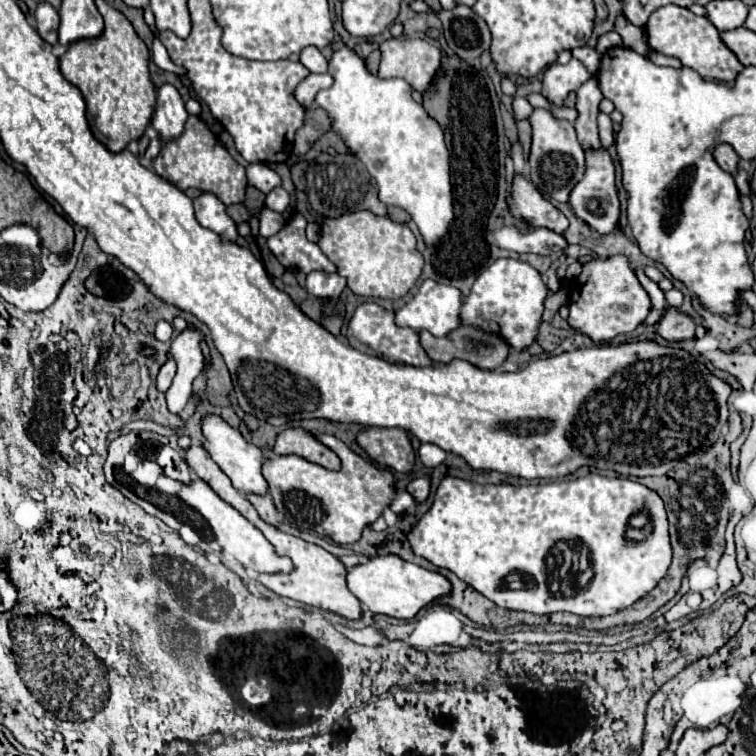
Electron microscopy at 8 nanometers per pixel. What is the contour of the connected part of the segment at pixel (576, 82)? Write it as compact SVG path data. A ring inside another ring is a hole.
M571 59L567 65L561 65L561 63L553 63L545 69L543 73L543 87L541 87L541 95L557 105L557 107L563 107L563 101L565 97L571 93L571 91L577 91L587 79L591 79L591 73L587 71L587 67L577 61L577 59Z

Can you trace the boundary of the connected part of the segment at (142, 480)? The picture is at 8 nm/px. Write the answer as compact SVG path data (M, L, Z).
M144 460L131 477L141 486L154 488L163 470L155 461Z

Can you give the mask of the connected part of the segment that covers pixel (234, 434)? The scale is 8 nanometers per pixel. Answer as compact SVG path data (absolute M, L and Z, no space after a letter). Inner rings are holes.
M205 415L201 419L201 431L205 437L205 449L211 455L211 459L221 467L221 471L231 479L233 487L241 493L257 493L265 495L269 491L265 477L261 475L263 465L263 453L253 443L247 443L239 429L233 429L229 423L225 423L219 415Z

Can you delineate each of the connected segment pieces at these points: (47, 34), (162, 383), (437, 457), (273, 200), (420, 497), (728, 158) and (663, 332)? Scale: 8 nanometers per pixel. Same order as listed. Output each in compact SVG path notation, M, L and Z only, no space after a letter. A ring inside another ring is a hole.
M39 3L37 11L35 11L35 19L37 19L37 33L51 45L57 43L57 31L61 25L59 13L51 3Z
M169 355L169 361L161 367L161 371L157 375L157 391L165 393L171 387L173 377L175 377L175 359Z
M431 443L421 445L417 449L417 455L419 455L419 459L423 461L425 467L437 467L445 459L445 451L439 449L437 445L431 445Z
M275 187L275 189L273 189L269 195L267 195L265 205L267 205L271 211L283 213L283 211L289 207L289 201L291 201L289 193L287 193L283 187Z
M429 475L415 477L415 479L411 479L409 485L407 485L407 491L409 491L417 501L425 501L427 495L429 495L429 489L431 489L431 477L429 477Z
M727 143L717 145L715 151L713 151L713 157L715 157L715 161L719 163L719 167L721 167L723 171L735 175L735 171L737 171L737 163L739 163L739 157L737 157L737 153L733 151L731 145L727 145Z
M671 307L663 313L663 317L657 325L657 333L667 341L685 341L685 339L693 339L695 327L697 325L689 315Z

